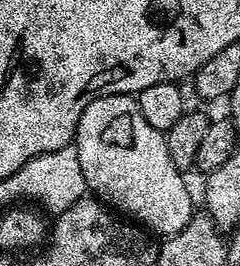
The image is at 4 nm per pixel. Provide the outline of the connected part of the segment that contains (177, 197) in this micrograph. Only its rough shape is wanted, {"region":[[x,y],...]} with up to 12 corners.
{"region":[[134,95],[77,122],[84,182],[159,238],[193,209],[166,135]]}

